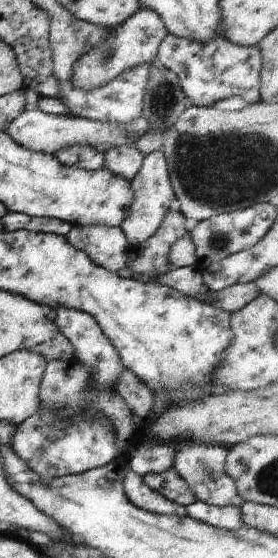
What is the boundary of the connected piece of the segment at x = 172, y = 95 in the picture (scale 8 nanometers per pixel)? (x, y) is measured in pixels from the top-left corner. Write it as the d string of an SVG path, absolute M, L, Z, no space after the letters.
M153 63L150 66L150 77L148 77L148 83L146 83L146 93L144 93L143 101L143 116L150 123L150 129L142 137L131 142L130 145L145 156L152 152L162 151L164 133L174 126L176 121L178 121L178 117L189 108L190 101L181 88L176 74L169 69L159 67L158 65L155 66Z

